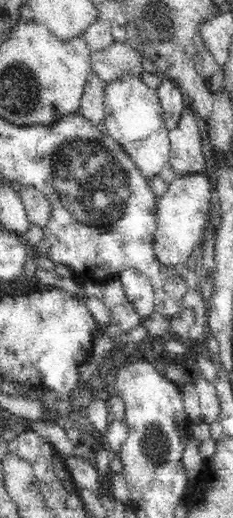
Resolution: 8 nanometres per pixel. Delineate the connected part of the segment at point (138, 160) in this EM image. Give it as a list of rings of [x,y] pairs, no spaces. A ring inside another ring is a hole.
[[[123,76],[119,81],[108,84],[105,94],[106,115],[104,127],[117,143],[135,160],[136,166],[147,179],[160,175],[162,169],[170,163],[170,130],[165,122],[165,111],[156,90],[149,88],[141,78]]]

